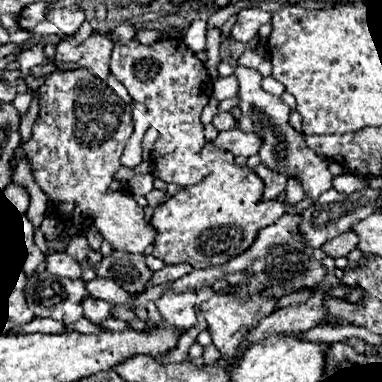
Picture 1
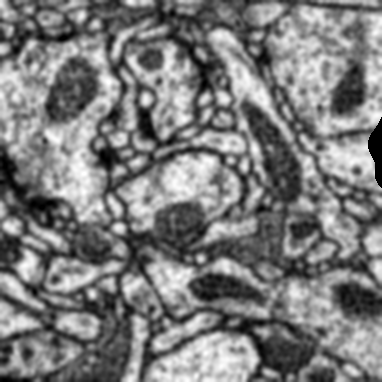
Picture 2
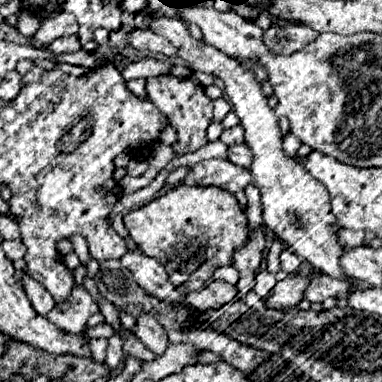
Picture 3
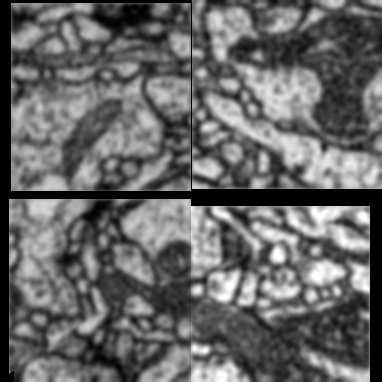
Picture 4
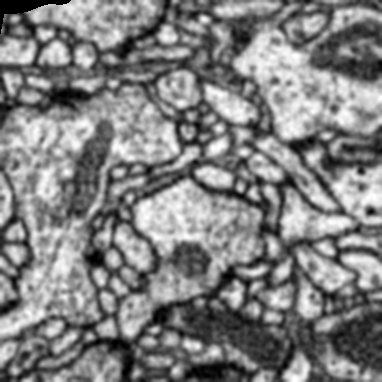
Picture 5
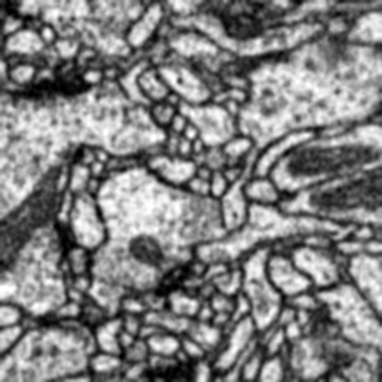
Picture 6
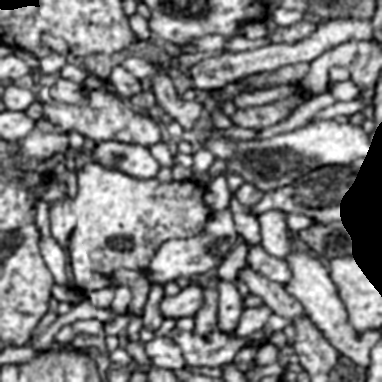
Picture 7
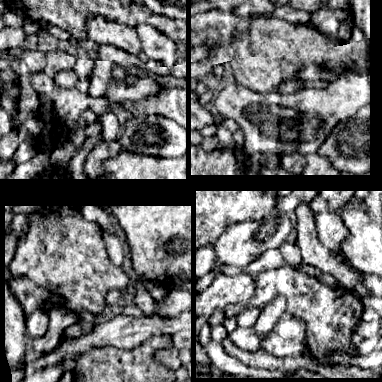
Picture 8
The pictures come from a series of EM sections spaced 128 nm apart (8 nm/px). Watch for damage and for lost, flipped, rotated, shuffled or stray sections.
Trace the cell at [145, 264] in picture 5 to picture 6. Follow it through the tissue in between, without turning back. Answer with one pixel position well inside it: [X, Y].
[88, 230]

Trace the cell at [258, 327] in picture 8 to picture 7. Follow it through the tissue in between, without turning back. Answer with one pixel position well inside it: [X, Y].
[206, 321]

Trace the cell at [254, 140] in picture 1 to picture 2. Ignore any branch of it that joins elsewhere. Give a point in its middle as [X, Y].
[224, 143]

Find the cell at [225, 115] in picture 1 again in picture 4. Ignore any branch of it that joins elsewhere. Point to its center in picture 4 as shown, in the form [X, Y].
[233, 153]

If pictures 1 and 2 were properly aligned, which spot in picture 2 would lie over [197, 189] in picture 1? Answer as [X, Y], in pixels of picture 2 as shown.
[167, 164]

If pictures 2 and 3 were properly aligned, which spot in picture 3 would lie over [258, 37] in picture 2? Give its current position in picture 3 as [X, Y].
[275, 71]

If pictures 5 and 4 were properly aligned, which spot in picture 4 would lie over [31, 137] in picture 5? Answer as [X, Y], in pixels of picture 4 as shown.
[18, 129]

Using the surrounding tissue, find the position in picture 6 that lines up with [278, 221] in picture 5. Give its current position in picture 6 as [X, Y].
[244, 222]

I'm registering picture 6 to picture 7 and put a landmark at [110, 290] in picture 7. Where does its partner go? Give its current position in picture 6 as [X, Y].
[130, 293]

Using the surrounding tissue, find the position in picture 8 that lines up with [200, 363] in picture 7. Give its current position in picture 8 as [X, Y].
[274, 342]

